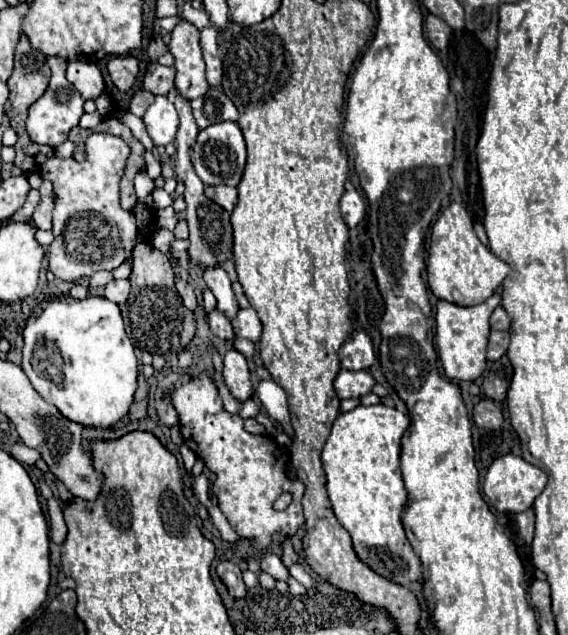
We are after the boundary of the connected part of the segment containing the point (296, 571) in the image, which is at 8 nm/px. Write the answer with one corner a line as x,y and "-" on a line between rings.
292,564
288,570
290,570
290,576
292,576
292,578
296,578
302,586
306,586
306,588
310,588
310,586
312,586
312,578
304,572
304,568
302,568
302,566

